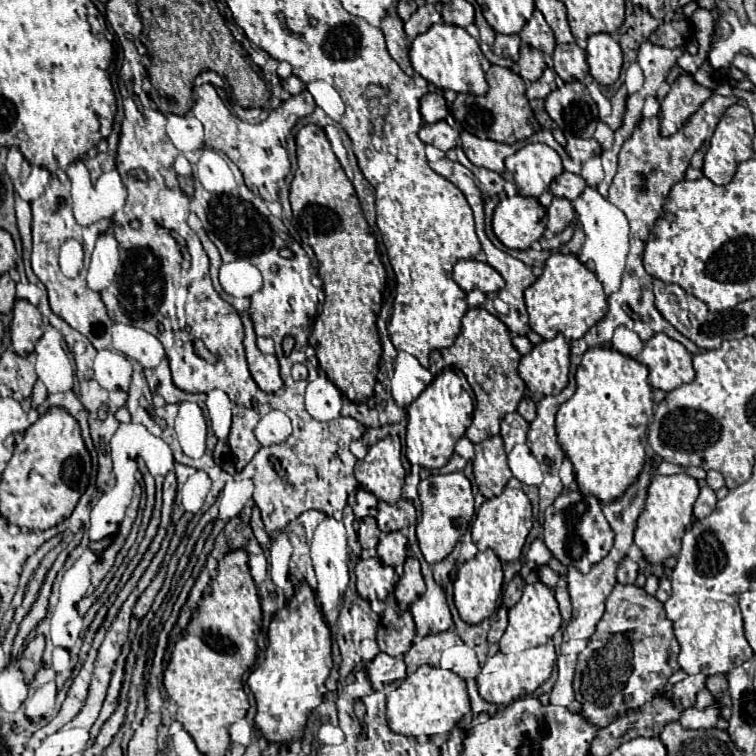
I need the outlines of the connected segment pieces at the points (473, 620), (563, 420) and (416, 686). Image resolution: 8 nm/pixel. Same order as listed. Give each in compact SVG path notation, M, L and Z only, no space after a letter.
M493 550L479 552L473 560L467 560L457 570L457 578L453 584L455 606L461 614L461 618L467 624L479 624L485 618L489 618L497 610L497 600L501 598L501 590L503 590L503 570L501 570L501 562Z
M591 348L585 352L575 378L575 394L557 412L557 440L573 464L579 490L609 504L637 482L645 464L645 432L653 414L647 368L613 348Z
M421 666L417 672L409 674L401 686L387 694L387 724L393 732L403 736L433 736L451 732L457 722L469 714L469 696L465 680L443 668Z

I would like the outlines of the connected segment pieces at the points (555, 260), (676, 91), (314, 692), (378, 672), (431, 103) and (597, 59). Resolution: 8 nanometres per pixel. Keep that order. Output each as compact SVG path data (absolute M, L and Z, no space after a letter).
M551 254L545 262L543 276L525 290L529 326L543 338L551 340L561 332L567 342L579 340L607 314L607 298L601 282L573 254Z
M679 76L661 102L661 136L671 136L681 130L709 96L711 90L699 86L693 76Z
M303 580L295 594L287 600L283 610L277 610L267 632L267 650L263 664L249 674L249 688L257 700L257 716L255 726L269 742L293 742L303 738L303 728L307 714L321 704L325 690L325 680L331 672L333 658L331 658L331 630L325 622L321 606L317 604L317 596L311 590L309 582Z
M377 654L367 666L367 676L371 682L381 682L381 684L391 684L395 680L403 680L405 662L403 662L403 658Z
M429 92L421 98L421 116L425 122L439 122L439 120L445 120L445 116L449 114L449 108L447 108L447 102L441 94L437 92Z
M593 34L587 40L587 64L591 76L603 84L611 86L617 82L623 66L623 54L619 44L609 34Z

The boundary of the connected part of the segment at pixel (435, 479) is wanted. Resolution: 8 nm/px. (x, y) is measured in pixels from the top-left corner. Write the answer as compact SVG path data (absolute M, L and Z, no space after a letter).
M453 472L447 476L441 476L441 474L433 476L431 474L429 478L421 480L419 498L421 498L421 520L417 524L419 548L429 564L437 564L453 552L455 544L469 528L469 522L475 512L471 482L461 472Z

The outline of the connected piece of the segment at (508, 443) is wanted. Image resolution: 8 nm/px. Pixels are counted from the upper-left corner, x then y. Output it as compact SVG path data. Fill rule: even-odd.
M517 412L507 414L501 420L501 438L503 438L503 444L505 444L505 452L509 452L515 444L525 442L527 428L529 428L529 424Z

